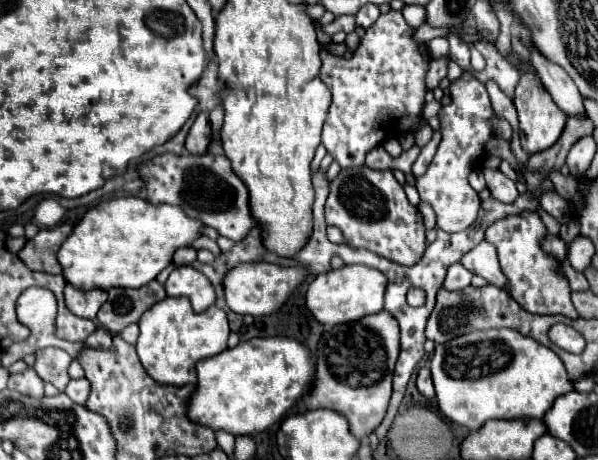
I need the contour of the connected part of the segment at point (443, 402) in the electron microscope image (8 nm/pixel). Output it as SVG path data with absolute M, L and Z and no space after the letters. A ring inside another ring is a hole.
M511 328L479 330L479 332L453 338L447 344L437 344L429 360L429 366L433 372L439 410L443 412L445 418L469 430L479 430L491 418L503 418L503 420L543 418L543 414L551 408L557 396L573 390L573 382L567 376L567 370L559 360L559 356L555 356L551 348Z

